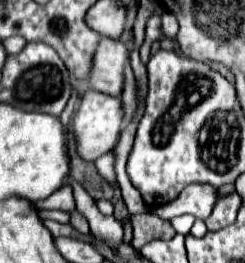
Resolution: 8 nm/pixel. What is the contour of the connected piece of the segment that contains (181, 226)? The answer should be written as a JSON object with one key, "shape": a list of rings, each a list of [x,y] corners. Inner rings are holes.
{"shape":[[[185,216],[185,218],[173,218],[173,220],[171,220],[171,226],[173,226],[179,234],[189,234],[193,222],[195,222],[195,218],[189,218],[189,216]]]}

